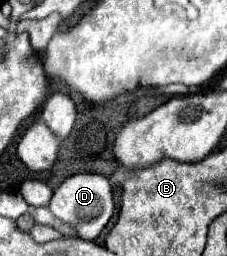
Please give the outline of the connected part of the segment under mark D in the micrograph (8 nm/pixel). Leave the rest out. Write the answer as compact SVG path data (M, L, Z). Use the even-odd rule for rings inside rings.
M91 172L73 174L55 190L51 204L49 204L49 210L53 212L55 218L59 218L61 222L65 222L73 230L77 230L75 234L79 238L95 240L103 232L103 228L109 224L111 216L115 214L111 182L109 182L109 178L105 178L101 174L91 174Z

